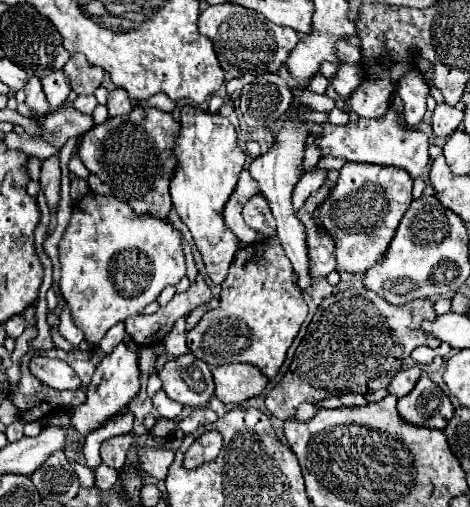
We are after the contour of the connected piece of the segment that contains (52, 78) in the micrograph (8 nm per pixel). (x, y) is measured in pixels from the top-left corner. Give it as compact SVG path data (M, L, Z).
M52 72L44 76L40 82L42 82L44 96L50 104L50 110L58 110L68 100L68 94L70 94L70 84L64 78L64 72Z

